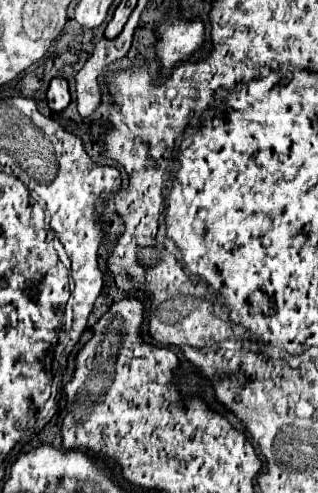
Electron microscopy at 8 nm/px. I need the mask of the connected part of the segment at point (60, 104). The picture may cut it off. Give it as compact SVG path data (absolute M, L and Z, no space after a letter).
M53 78L47 90L47 104L53 112L61 112L69 106L71 96L69 96L69 84L65 78Z

